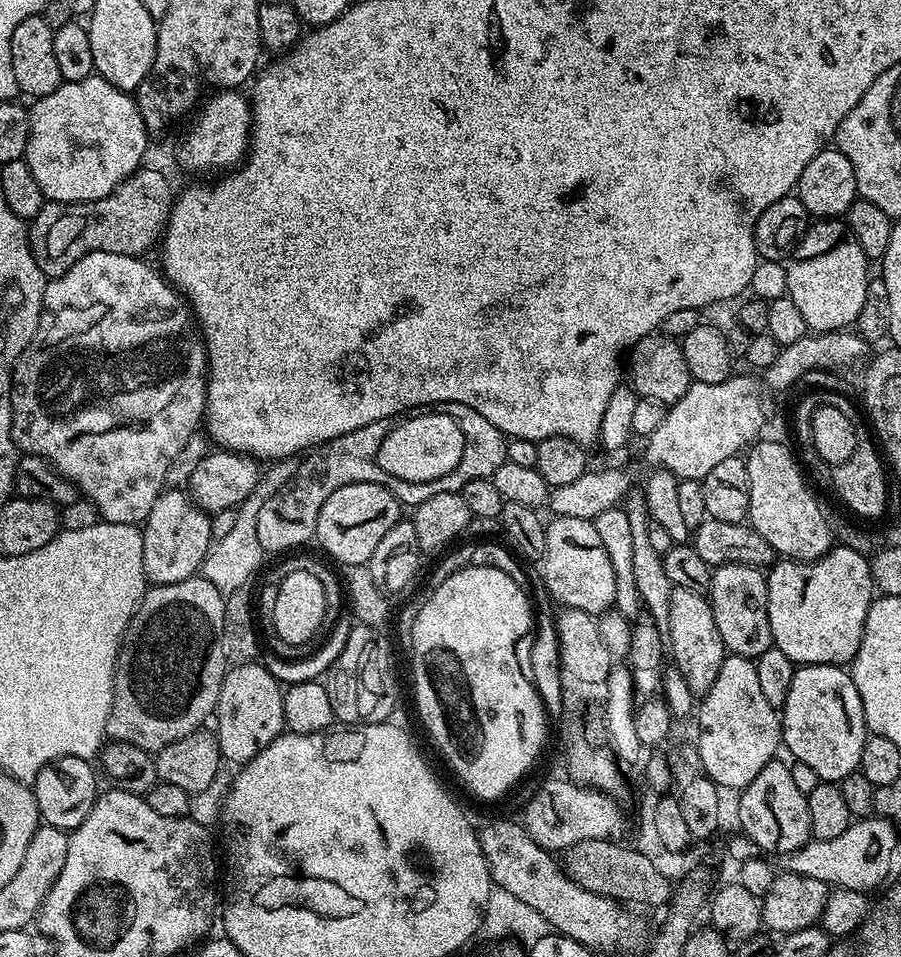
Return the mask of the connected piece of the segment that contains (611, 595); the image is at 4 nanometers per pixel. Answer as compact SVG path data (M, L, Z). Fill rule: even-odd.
M558 516L549 519L546 524L546 554L542 561L544 584L548 592L557 600L557 605L565 608L577 608L593 614L601 614L611 609L616 602L616 565L611 551L604 549L604 540L600 537L597 525L582 518Z

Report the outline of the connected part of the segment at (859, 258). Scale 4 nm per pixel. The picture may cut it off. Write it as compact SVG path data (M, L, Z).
M817 219L809 227L804 236L798 242L798 246L786 264L788 273L788 296L798 306L802 318L806 318L806 326L813 333L838 332L848 330L857 323L862 306L866 302L868 281L870 279L870 261L862 254L862 246L854 239L854 234L848 229L843 219L831 220Z

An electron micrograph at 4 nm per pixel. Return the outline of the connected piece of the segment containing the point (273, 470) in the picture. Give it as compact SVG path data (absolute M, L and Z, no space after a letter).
M289 458L279 462L272 462L263 469L258 486L254 486L252 493L246 497L238 509L238 522L226 534L226 538L215 541L208 550L208 556L204 559L202 575L211 580L216 580L221 588L232 588L240 584L241 580L247 580L257 575L261 570L260 563L266 559L266 553L262 542L258 542L258 510L281 488L296 472L297 461Z

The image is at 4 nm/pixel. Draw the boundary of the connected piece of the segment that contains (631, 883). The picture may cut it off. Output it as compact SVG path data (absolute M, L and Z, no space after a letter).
M584 839L565 851L564 869L575 884L624 904L664 907L671 901L672 885L646 854L611 840Z

